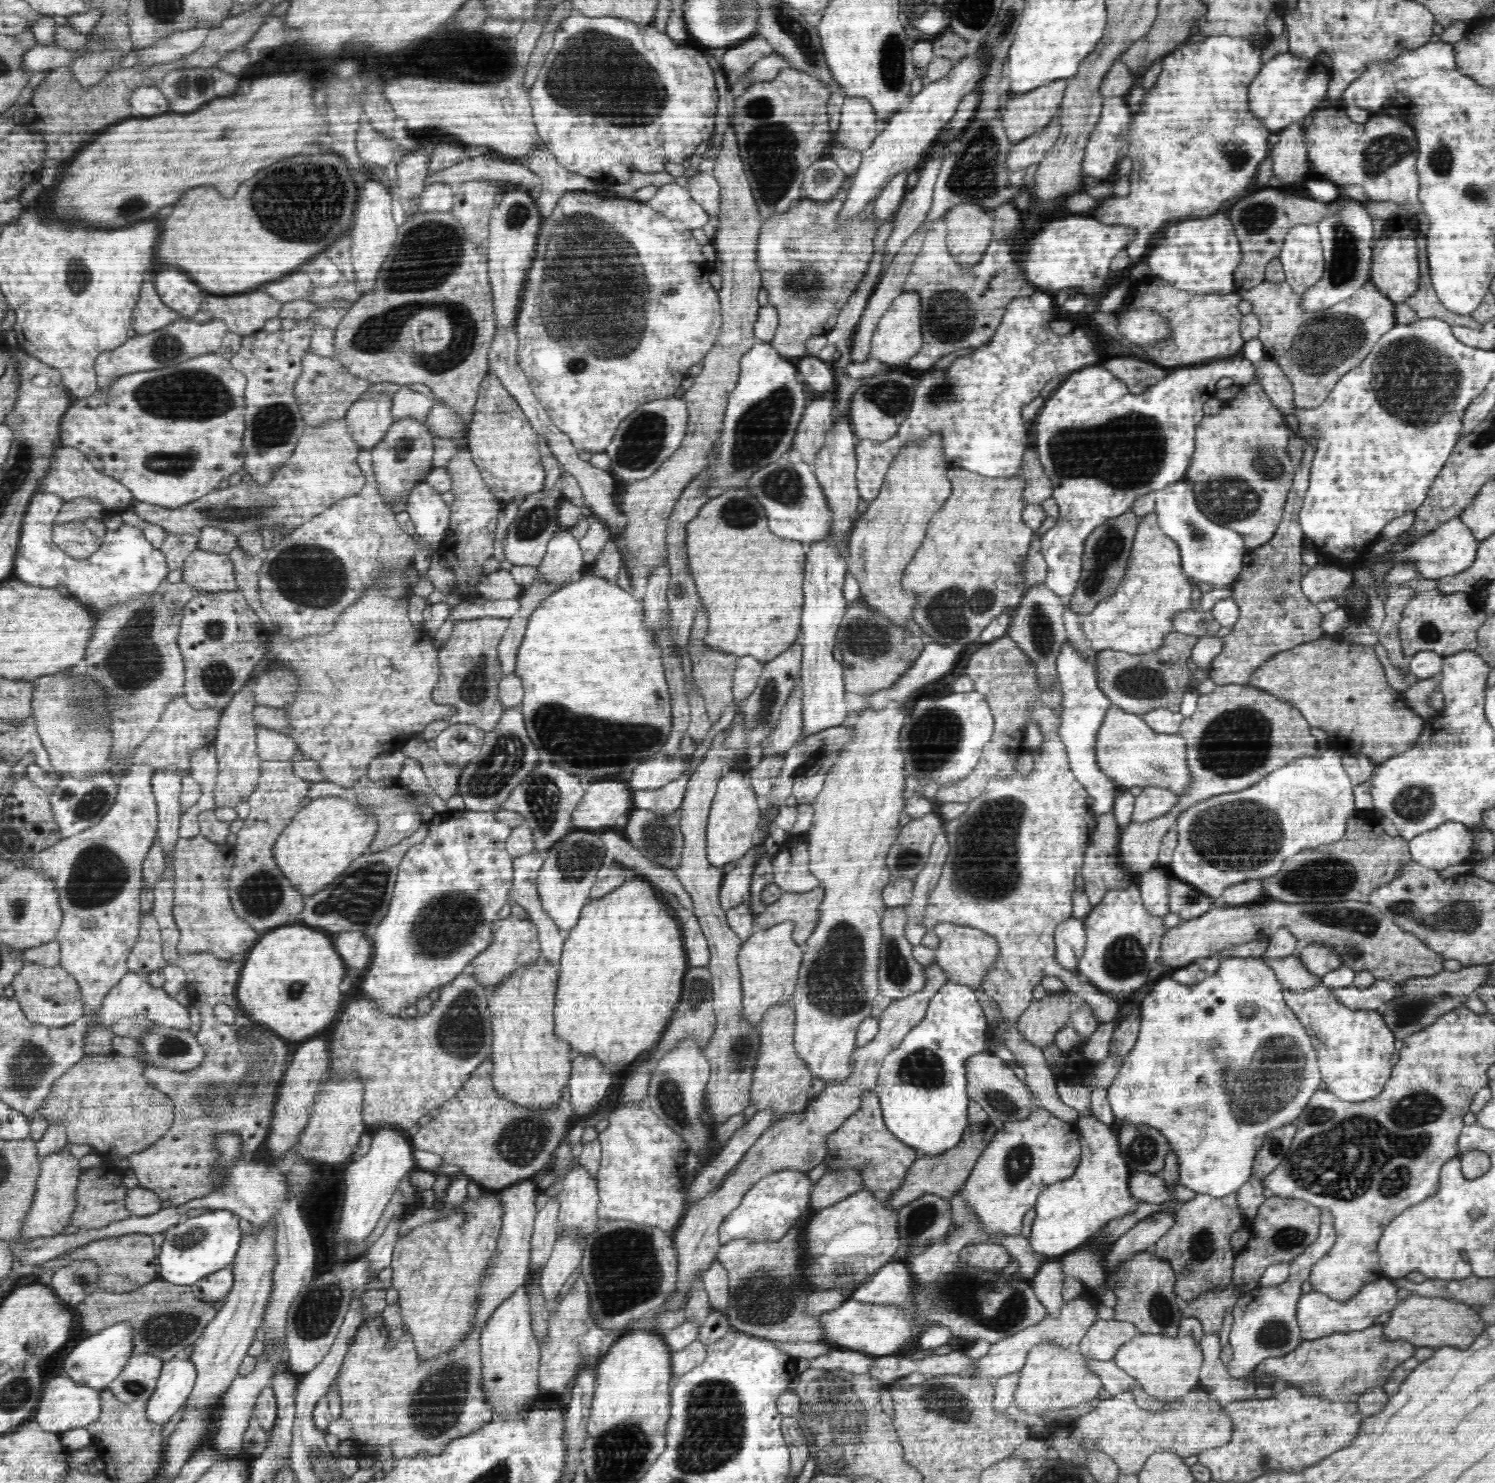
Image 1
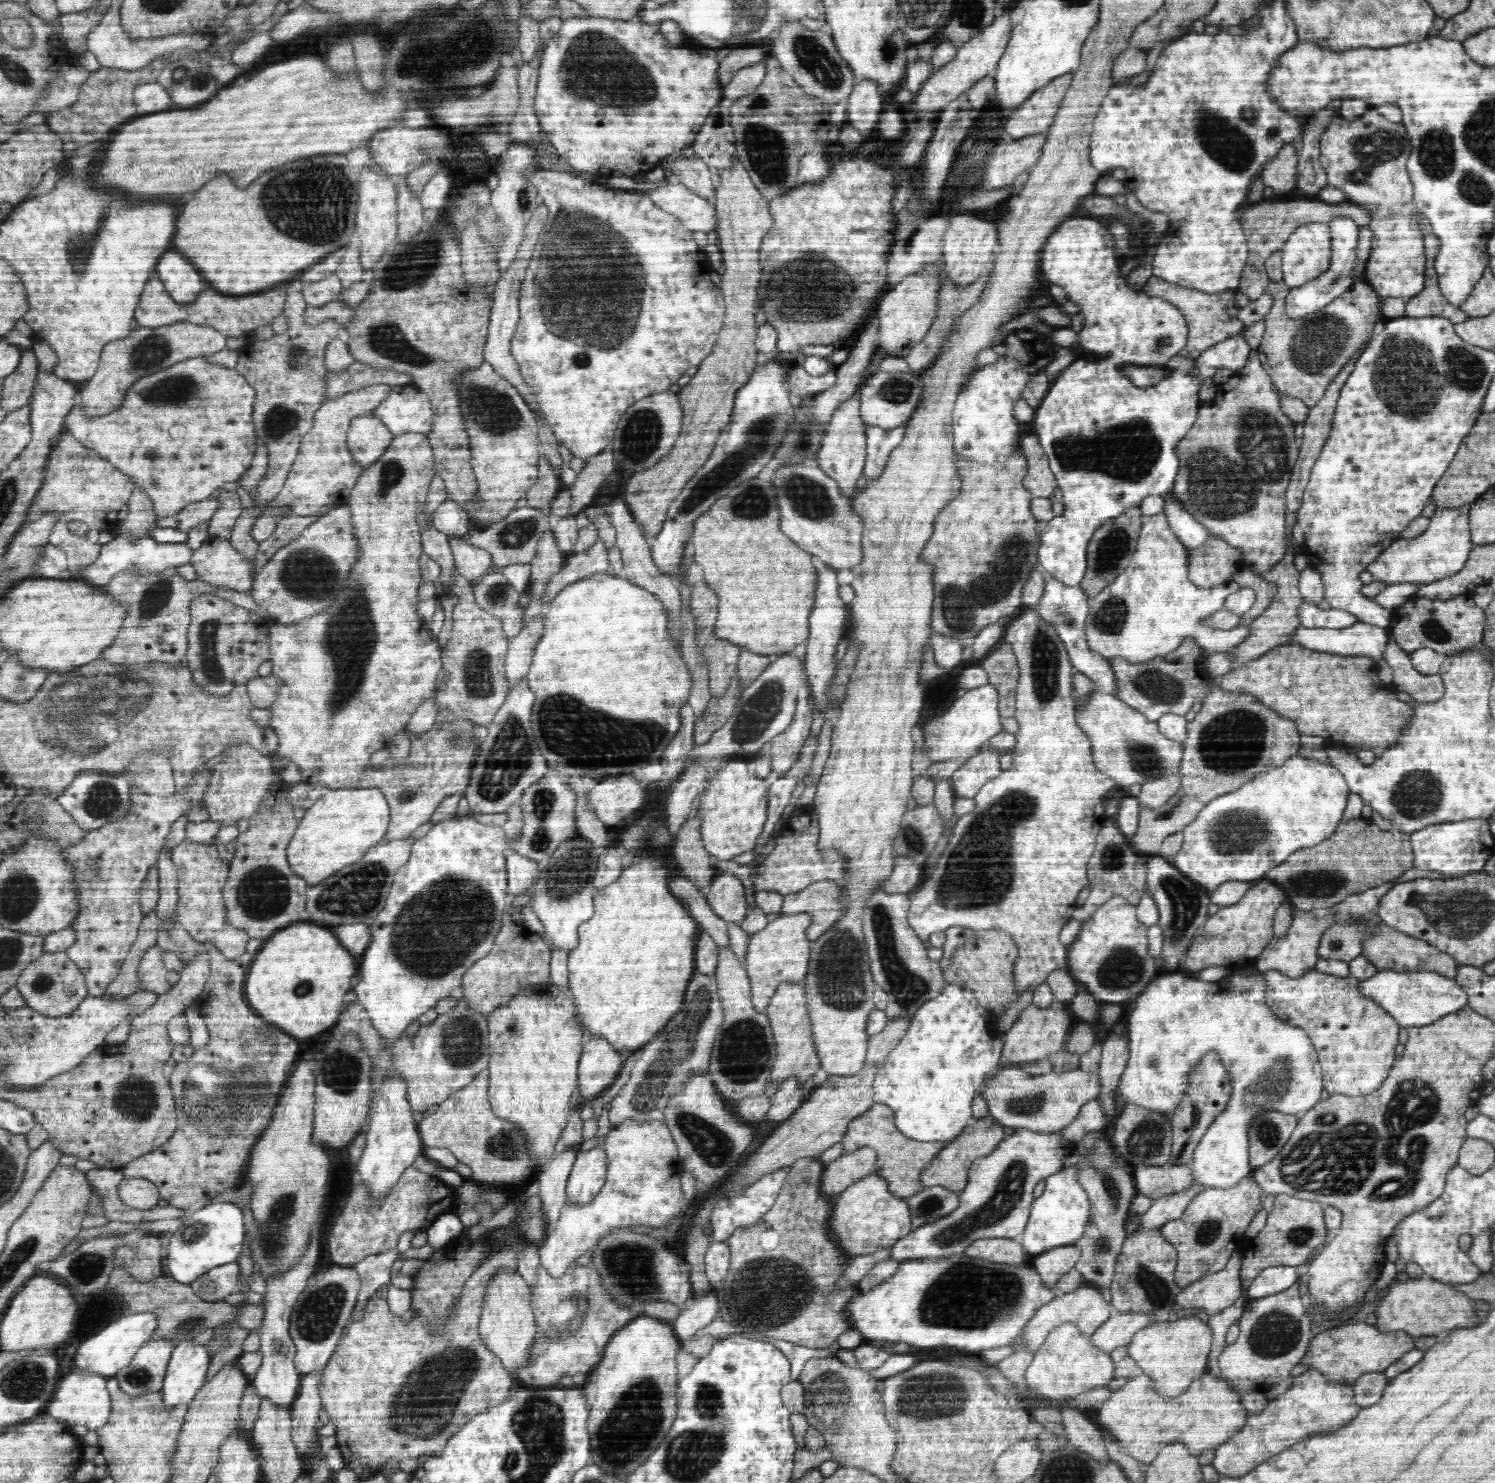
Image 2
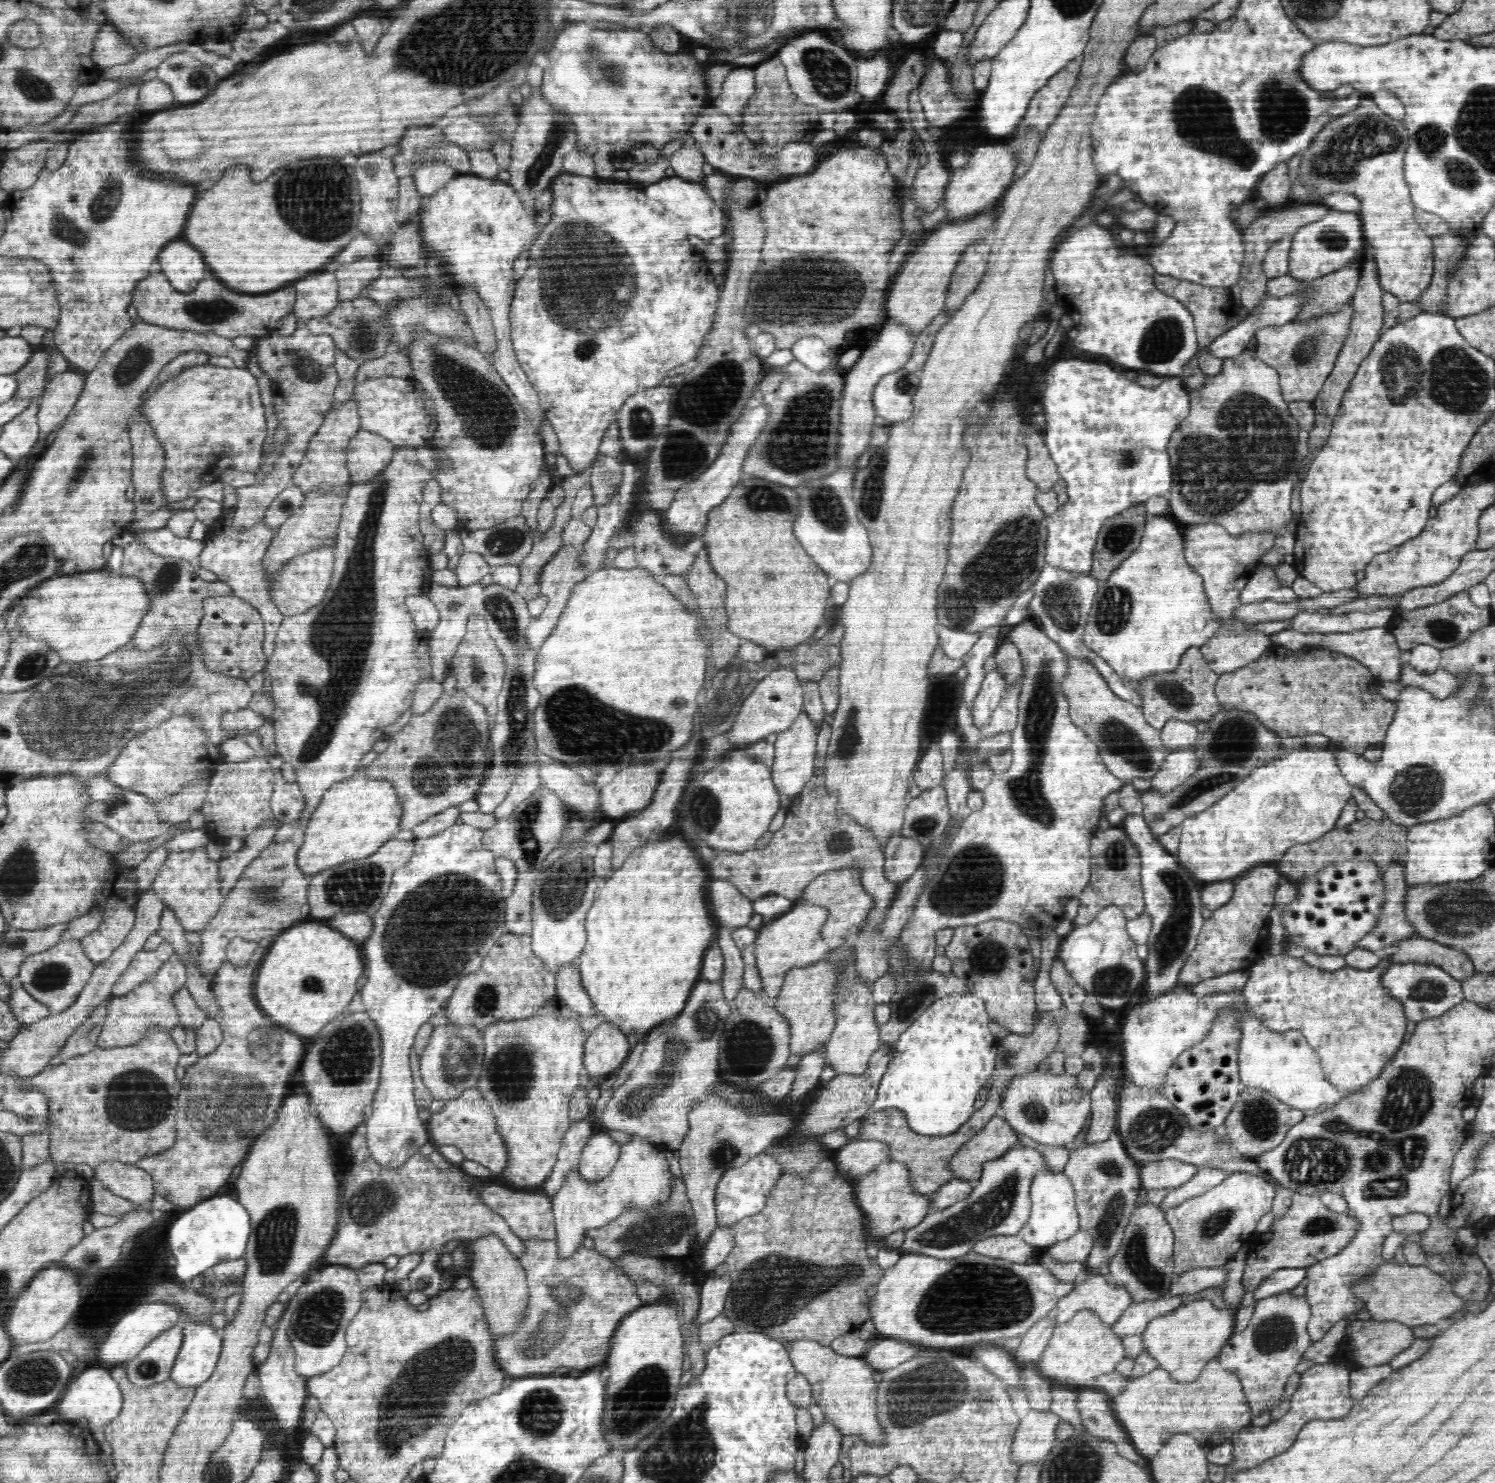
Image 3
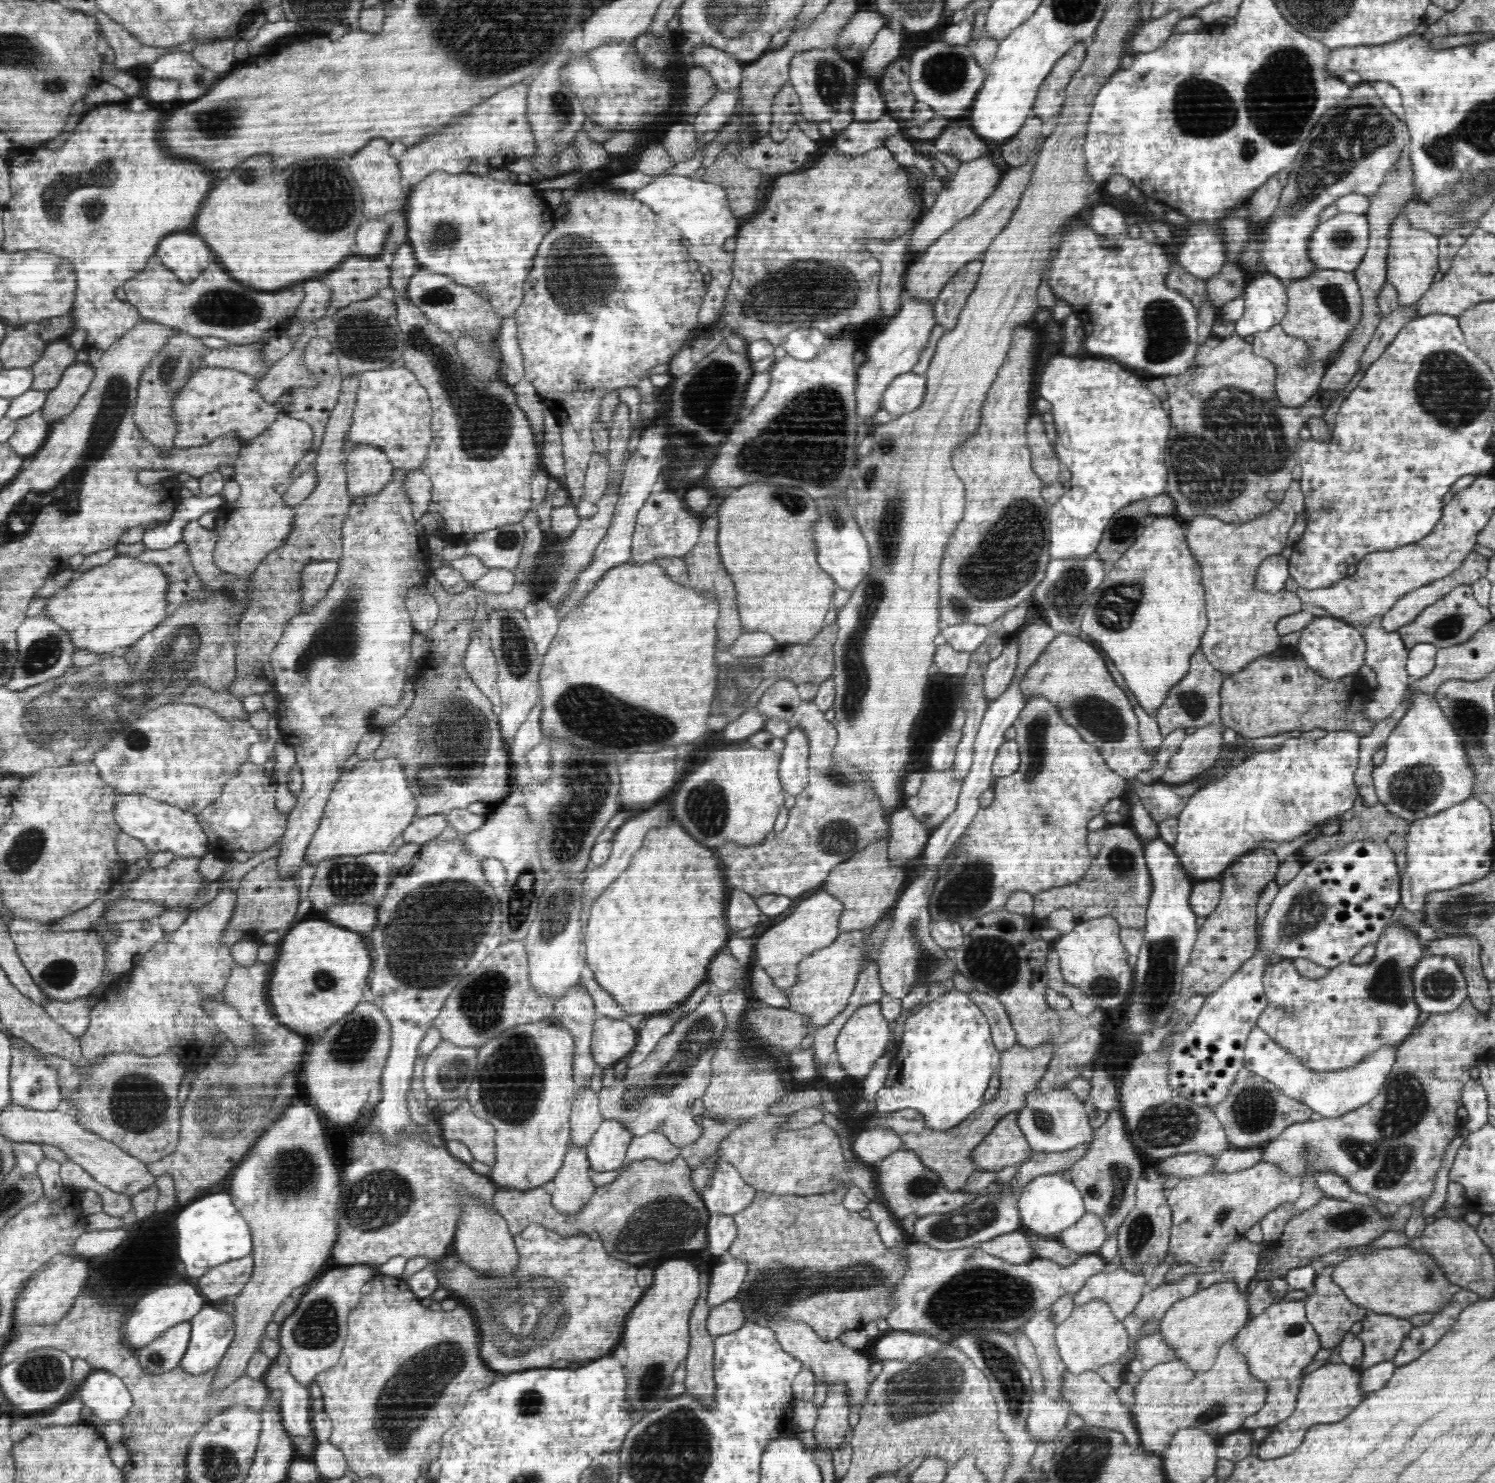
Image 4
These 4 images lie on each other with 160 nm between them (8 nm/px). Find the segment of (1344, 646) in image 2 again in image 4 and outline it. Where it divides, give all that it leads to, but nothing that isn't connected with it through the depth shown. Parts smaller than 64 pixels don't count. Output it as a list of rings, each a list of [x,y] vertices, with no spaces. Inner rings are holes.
[[[1368,628],[1363,632],[1365,640],[1364,665],[1374,670],[1379,690],[1372,690],[1370,698],[1365,705],[1366,719],[1380,722],[1393,714],[1404,700],[1408,692],[1410,677],[1407,672],[1407,656],[1409,651],[1397,632],[1388,632],[1384,628]]]

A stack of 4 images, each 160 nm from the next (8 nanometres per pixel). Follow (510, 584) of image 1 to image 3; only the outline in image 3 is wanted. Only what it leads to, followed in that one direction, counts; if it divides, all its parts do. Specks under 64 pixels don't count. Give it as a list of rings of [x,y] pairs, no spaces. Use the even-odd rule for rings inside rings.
[[[432,582],[426,594],[439,610],[438,624],[431,631],[429,641],[424,643],[431,662],[434,681],[443,683],[450,673],[450,661],[463,640],[467,617],[471,612],[485,618],[490,636],[504,655],[506,673],[497,701],[495,723],[492,724],[492,732],[490,732],[492,737],[490,770],[492,772],[488,772],[487,778],[484,779],[484,788],[479,788],[479,794],[476,797],[476,803],[480,807],[479,812],[494,813],[496,808],[504,802],[504,796],[508,794],[512,782],[522,772],[522,766],[528,764],[536,748],[535,710],[539,706],[540,694],[534,685],[533,676],[536,674],[537,654],[535,649],[527,644],[527,626],[533,618],[524,597],[494,582],[488,586],[478,582],[470,586],[458,587],[447,587]]]

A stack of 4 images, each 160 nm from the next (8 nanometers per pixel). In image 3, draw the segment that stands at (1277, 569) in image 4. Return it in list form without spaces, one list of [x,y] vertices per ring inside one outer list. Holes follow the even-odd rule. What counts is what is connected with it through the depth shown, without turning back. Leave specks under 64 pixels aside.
[[[1271,566],[1256,571],[1244,585],[1243,590],[1239,592],[1239,600],[1242,600],[1243,604],[1252,604],[1268,599],[1286,604],[1296,604],[1300,599],[1291,586],[1279,584],[1275,568],[1271,568]]]

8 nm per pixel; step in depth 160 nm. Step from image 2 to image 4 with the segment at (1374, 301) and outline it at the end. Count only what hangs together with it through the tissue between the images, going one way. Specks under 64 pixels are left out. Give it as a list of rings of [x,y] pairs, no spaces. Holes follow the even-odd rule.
[[[1280,325],[1254,335],[1252,343],[1256,356],[1267,358],[1276,365],[1275,391],[1276,398],[1287,407],[1299,407],[1308,402],[1312,396],[1319,394],[1319,384],[1324,376],[1326,364],[1312,362],[1308,358],[1308,343],[1302,339],[1284,333]]]

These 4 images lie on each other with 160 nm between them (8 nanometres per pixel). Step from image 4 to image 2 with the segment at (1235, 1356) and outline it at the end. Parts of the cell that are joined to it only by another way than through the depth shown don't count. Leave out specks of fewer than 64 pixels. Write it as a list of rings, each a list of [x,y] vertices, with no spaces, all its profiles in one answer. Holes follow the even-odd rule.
[[[1205,1371],[1196,1377],[1180,1396],[1164,1398],[1152,1390],[1154,1380],[1146,1373],[1135,1372],[1128,1382],[1114,1391],[1098,1407],[1098,1427],[1122,1442],[1128,1454],[1140,1463],[1150,1464],[1164,1444],[1180,1441],[1197,1456],[1210,1448],[1224,1444],[1247,1424],[1248,1412],[1240,1402],[1240,1395],[1230,1388],[1228,1381],[1214,1378]]]

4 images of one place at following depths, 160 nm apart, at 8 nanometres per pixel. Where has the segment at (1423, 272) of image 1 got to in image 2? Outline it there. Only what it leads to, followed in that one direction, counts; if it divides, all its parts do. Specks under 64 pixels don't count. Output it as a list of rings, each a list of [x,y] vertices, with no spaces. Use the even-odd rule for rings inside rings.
[[[1428,234],[1423,236],[1426,249],[1427,264],[1425,268],[1425,285],[1422,292],[1406,300],[1406,315],[1408,317],[1443,316],[1454,325],[1465,322],[1467,314],[1459,307],[1450,304],[1439,289],[1438,275],[1434,269],[1434,262],[1440,250],[1437,236]]]

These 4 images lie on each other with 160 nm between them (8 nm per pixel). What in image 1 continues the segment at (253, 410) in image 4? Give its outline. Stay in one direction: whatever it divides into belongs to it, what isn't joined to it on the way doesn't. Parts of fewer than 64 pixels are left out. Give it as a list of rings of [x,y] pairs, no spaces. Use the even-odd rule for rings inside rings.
[[[220,352],[208,353],[185,360],[174,367],[166,367],[152,371],[138,371],[131,375],[124,375],[116,379],[107,391],[97,390],[92,396],[77,399],[68,407],[60,423],[60,446],[71,446],[77,449],[94,466],[106,476],[120,481],[126,488],[132,491],[134,499],[148,504],[158,505],[164,508],[177,509],[185,504],[198,500],[201,496],[207,495],[222,480],[228,479],[231,475],[242,470],[245,450],[243,449],[243,436],[245,431],[246,399],[245,388],[247,380],[242,372],[236,370],[230,360],[224,359]]]

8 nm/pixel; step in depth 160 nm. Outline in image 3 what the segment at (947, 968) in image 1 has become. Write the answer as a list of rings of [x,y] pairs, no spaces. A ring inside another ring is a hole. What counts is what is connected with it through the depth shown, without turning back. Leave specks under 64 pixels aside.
[[[1010,920],[986,922],[953,928],[953,937],[946,946],[954,976],[962,979],[969,992],[978,995],[993,1022],[1017,1035],[1030,1035],[1038,1018],[1034,996],[1034,956],[1028,950],[1028,937],[1019,924]]]

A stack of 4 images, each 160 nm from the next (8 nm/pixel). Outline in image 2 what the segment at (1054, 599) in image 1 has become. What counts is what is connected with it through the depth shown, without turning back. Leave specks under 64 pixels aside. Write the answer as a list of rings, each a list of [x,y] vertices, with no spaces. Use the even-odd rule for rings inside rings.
[[[1028,607],[1010,622],[1005,632],[1005,642],[1011,644],[1020,670],[1014,716],[1019,724],[1015,735],[1017,744],[1012,748],[1014,766],[985,782],[974,797],[974,811],[955,822],[949,843],[936,860],[935,868],[910,893],[908,923],[922,942],[928,941],[936,931],[955,926],[974,930],[997,928],[1007,932],[1019,950],[1014,983],[1019,994],[1024,994],[1030,987],[1045,982],[1050,972],[1068,969],[1069,948],[1059,941],[1059,932],[1077,908],[1078,893],[1089,883],[1087,864],[1097,839],[1096,832],[1090,828],[1106,822],[1103,802],[1107,792],[1117,784],[1096,768],[1091,755],[1092,742],[1076,722],[1076,701],[1072,697],[1076,669],[1054,626],[1040,619],[1036,608]]]

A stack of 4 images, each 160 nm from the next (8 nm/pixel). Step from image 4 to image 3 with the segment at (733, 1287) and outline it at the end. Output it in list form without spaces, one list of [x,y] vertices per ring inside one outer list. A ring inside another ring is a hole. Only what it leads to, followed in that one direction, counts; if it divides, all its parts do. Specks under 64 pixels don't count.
[[[729,1275],[708,1278],[701,1284],[698,1318],[695,1324],[701,1325],[714,1320],[724,1310],[725,1298],[732,1288]]]

